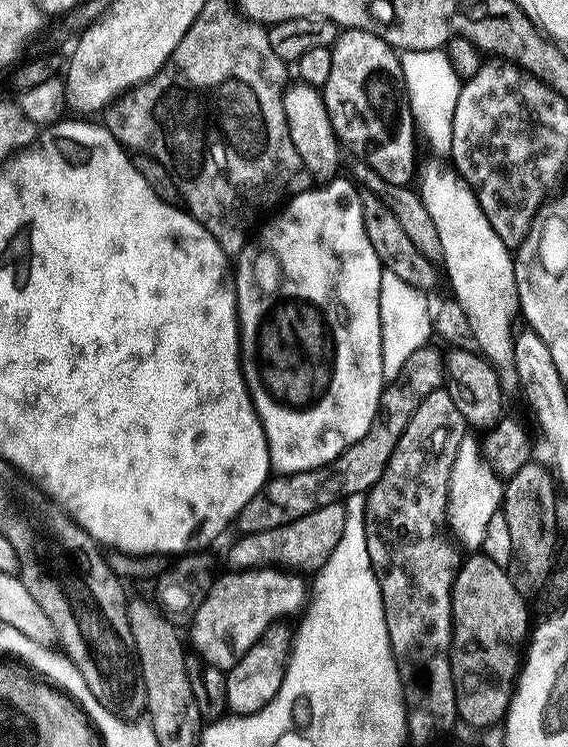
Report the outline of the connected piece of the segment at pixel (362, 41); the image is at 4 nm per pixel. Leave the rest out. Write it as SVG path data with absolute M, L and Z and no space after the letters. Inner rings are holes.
M349 28L341 31L336 37L335 44L331 47L333 66L330 67L330 76L326 79L322 87L322 95L324 105L328 111L330 122L336 131L336 139L340 141L345 149L348 148L353 153L353 157L366 161L372 169L382 177L386 182L390 182L394 186L408 186L413 183L412 175L416 172L416 140L418 144L418 125L412 114L412 107L408 101L408 88L404 84L404 71L400 65L400 58L397 49L384 41L383 35L377 34L375 31L366 28Z

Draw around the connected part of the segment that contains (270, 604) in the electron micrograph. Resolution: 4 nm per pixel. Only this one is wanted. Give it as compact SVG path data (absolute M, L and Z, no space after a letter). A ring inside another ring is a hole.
M273 567L251 568L249 570L228 570L225 576L217 575L213 579L210 588L214 593L220 592L218 597L209 595L203 602L195 605L192 616L192 644L205 665L221 670L231 670L236 667L237 660L252 649L260 640L260 635L269 626L282 618L286 612L294 612L298 608L303 609L306 604L306 592L304 596L305 577L300 574L288 574L283 576L283 571L275 570Z

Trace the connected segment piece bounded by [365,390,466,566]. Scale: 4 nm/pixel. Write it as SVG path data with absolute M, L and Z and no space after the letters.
M447 390L428 393L426 402L414 410L406 430L402 430L402 438L398 438L398 446L394 446L394 454L390 454L390 462L386 462L386 470L382 470L382 478L378 478L378 482L374 482L374 486L366 493L365 534L372 566L394 566L394 558L400 554L402 546L402 524L445 523L450 474L458 446L465 434L464 415L458 410L452 393Z

